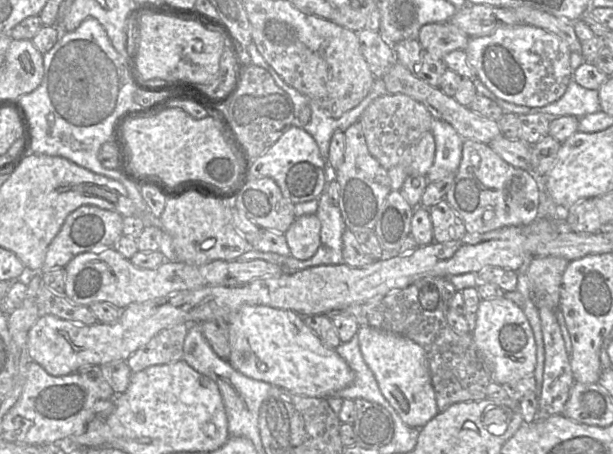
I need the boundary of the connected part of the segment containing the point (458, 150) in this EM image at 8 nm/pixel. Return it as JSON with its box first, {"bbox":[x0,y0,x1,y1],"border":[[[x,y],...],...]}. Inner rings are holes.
{"bbox":[426,119,464,182],"border":[[[434,119],[431,130],[436,150],[431,168],[426,174],[429,182],[454,174],[461,162],[464,138],[447,122]]]}

